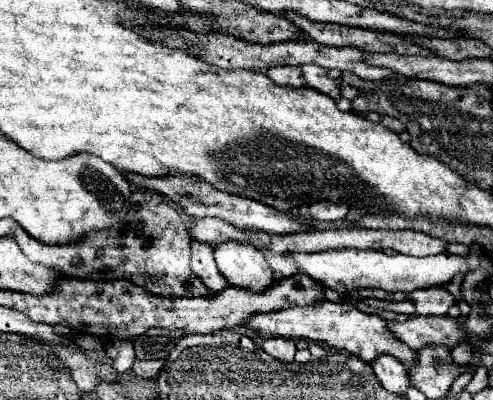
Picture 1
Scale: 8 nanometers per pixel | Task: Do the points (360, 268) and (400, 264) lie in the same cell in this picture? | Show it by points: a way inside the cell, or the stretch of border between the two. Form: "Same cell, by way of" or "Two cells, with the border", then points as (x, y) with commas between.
Same cell, by way of (380, 268)

